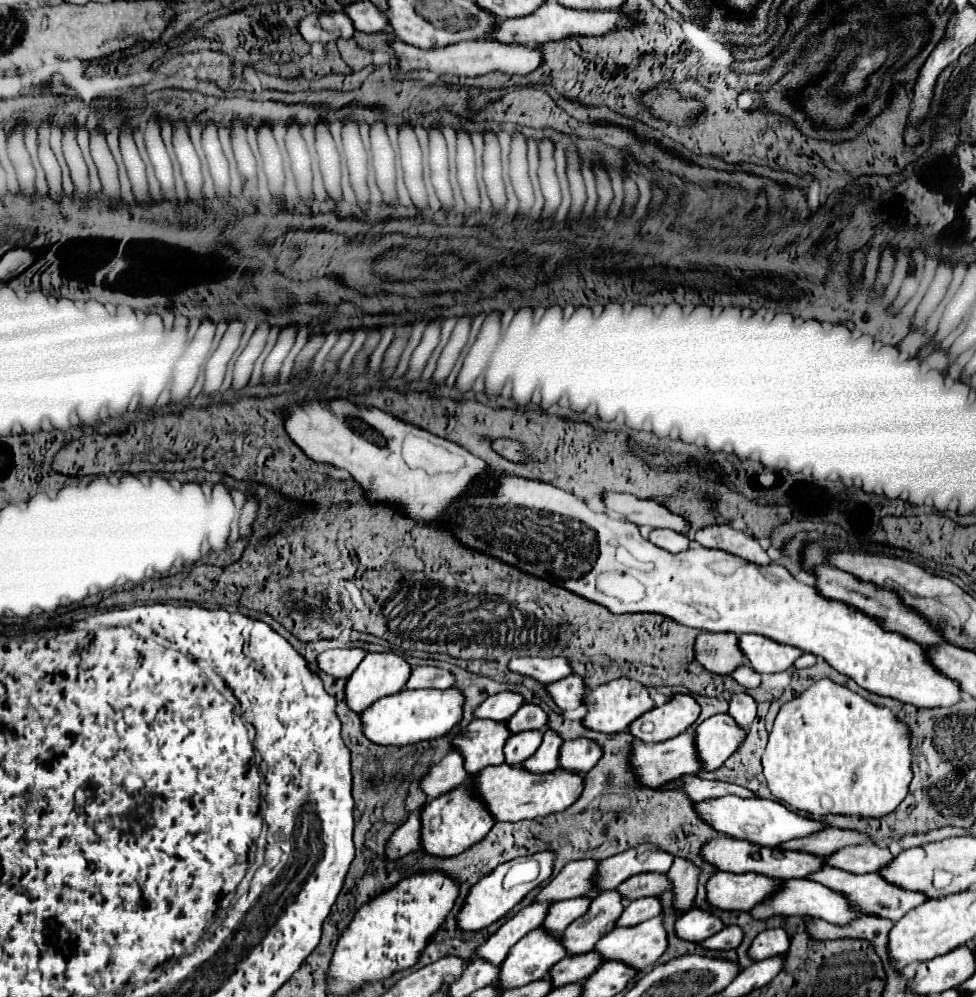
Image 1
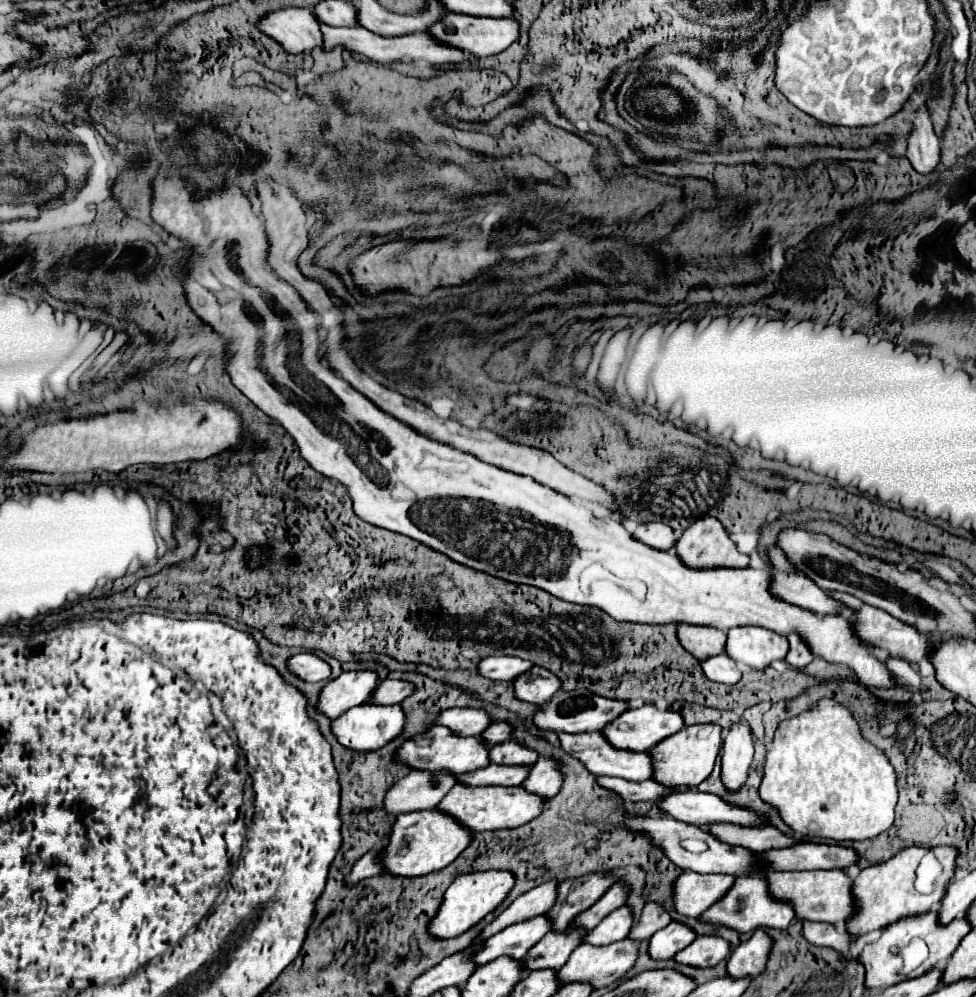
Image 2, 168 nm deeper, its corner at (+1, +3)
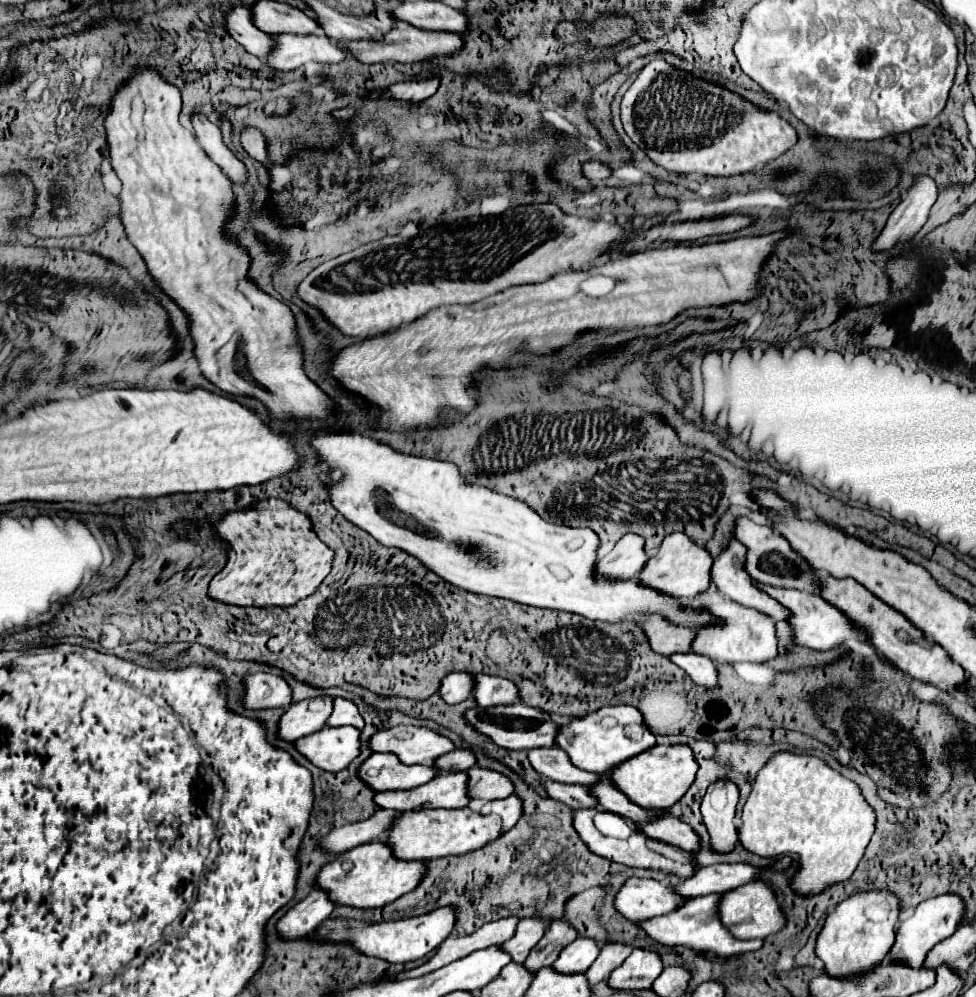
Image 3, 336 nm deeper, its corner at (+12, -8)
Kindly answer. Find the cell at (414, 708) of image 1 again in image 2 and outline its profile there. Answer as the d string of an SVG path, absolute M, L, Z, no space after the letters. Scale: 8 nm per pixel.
M358 705L348 709L346 713L342 713L340 717L336 717L332 721L332 733L334 737L340 741L342 747L352 749L352 751L372 751L372 749L380 749L384 747L388 741L392 741L396 735L400 735L402 727L404 727L404 713L400 709L400 705L390 705L390 707L380 707L380 705Z

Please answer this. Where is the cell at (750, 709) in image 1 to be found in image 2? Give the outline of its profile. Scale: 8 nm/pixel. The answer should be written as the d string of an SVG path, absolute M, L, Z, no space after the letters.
M746 723L734 725L722 743L722 783L728 791L736 793L746 783L752 755L754 743L750 727Z

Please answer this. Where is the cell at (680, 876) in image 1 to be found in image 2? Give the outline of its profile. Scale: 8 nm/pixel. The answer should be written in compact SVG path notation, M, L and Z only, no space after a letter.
M648 903L642 909L642 917L640 921L636 921L628 933L628 939L632 941L646 941L650 939L658 929L666 927L670 923L670 915L656 903Z

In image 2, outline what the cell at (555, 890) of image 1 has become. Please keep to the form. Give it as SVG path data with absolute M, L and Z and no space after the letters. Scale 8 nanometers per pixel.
M548 881L536 889L520 895L518 899L514 899L512 905L508 909L504 909L492 923L488 923L472 943L482 943L488 937L496 935L500 929L506 929L508 925L544 915L556 901L556 885L558 885L556 881Z

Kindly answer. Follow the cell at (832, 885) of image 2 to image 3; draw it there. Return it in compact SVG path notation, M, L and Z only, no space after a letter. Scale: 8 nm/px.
M751 882L743 884L741 888L735 888L733 892L725 892L721 898L721 922L733 932L733 936L739 936L741 940L751 938L767 938L771 934L777 934L787 926L785 912L773 892L773 888L765 882Z

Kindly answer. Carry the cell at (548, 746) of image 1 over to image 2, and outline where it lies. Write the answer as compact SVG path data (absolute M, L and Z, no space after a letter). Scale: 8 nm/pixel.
M488 765L486 769L476 769L476 773L462 773L454 775L456 783L468 787L488 787L488 785L502 785L514 787L520 785L532 767L506 767L506 765Z

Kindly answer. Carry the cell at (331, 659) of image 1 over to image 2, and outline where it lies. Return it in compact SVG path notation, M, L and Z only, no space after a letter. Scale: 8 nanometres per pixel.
M300 653L300 655L290 657L286 661L286 667L292 675L296 675L302 681L316 683L316 681L330 679L330 667L312 653Z

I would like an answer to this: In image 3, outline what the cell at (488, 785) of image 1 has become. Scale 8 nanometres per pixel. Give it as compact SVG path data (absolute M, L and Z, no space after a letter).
M469 806L457 810L423 808L417 812L403 812L391 828L389 844L393 854L403 860L433 860L451 854L467 854L495 842L501 836L501 818L495 814L483 816Z

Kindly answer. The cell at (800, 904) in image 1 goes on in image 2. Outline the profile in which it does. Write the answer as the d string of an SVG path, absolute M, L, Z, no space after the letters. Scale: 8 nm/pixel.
M752 875L752 877L736 877L732 889L728 889L728 893L698 919L702 923L728 927L738 933L754 933L756 929L786 929L788 923L794 919L794 909L788 903L774 901L768 895L766 879Z

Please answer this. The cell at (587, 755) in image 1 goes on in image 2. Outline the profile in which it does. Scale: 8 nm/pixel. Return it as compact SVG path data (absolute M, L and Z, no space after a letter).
M540 757L520 787L524 787L524 791L528 793L536 793L538 797L550 799L560 791L560 785L562 785L562 775L558 771L556 761Z

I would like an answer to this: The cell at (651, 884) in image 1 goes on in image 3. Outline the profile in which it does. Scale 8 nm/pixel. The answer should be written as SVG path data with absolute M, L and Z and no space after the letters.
M565 918L553 922L553 924L547 928L545 936L541 938L539 946L533 948L533 952L531 952L529 958L525 960L525 966L531 968L531 970L535 970L535 972L537 972L537 968L551 966L551 964L557 960L557 954L559 954L569 942L573 942L577 936L579 936L579 934L577 934L575 926L573 926L571 922L567 922Z

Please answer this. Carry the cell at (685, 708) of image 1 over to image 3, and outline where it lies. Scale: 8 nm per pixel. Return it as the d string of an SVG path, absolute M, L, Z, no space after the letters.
M607 706L585 718L571 720L561 726L557 734L557 746L565 748L577 768L589 772L609 772L629 758L653 748L657 744L655 734L643 724L643 716L633 706Z

